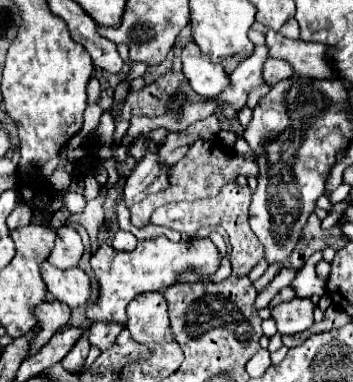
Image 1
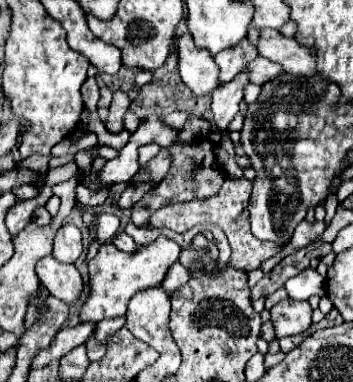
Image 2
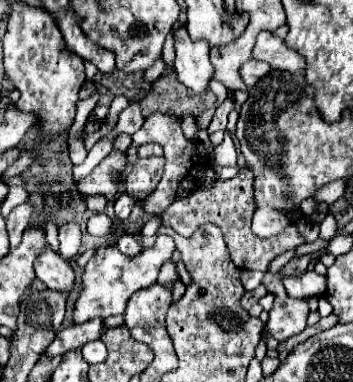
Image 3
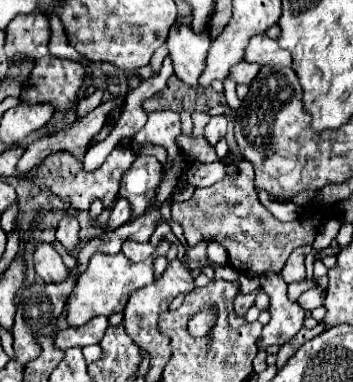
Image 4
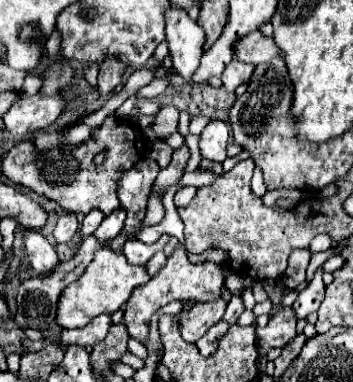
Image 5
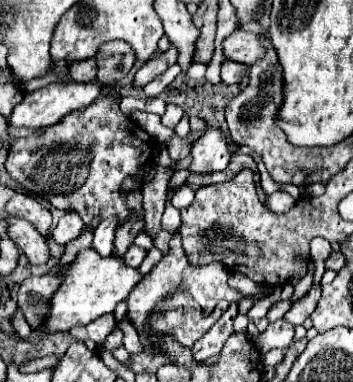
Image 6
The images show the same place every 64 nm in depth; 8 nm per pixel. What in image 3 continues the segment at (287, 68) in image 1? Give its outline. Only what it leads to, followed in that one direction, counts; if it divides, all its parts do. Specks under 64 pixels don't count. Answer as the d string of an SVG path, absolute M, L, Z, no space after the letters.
M248 60L248 62L242 64L242 68L240 68L240 76L242 76L244 84L250 86L250 88L252 88L264 74L268 74L268 72L270 72L270 66L264 64L264 62L260 62L260 60Z

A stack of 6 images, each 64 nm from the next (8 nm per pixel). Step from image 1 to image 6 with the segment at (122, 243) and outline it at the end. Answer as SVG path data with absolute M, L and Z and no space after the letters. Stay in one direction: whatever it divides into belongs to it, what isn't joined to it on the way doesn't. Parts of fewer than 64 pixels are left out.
M132 244L122 258L124 258L124 262L126 262L128 266L140 266L142 260L144 260L144 256L146 256L146 250L142 250L142 248L138 248L138 246Z

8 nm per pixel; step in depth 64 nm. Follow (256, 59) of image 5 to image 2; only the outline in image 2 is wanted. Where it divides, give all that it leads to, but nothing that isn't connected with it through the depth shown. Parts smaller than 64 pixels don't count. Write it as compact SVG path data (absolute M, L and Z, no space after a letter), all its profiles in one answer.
M272 28L260 30L256 48L258 56L264 56L270 62L280 64L284 72L296 76L314 76L316 56L308 48L300 46L294 38L284 38L278 30Z

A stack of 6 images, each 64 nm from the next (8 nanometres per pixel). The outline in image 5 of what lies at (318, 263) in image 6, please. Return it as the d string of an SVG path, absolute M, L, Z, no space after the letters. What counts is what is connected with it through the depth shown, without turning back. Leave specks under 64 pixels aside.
M318 234L318 236L310 242L310 252L312 252L312 254L314 254L314 252L324 252L324 250L330 248L330 244L332 244L332 240L330 240L328 234Z

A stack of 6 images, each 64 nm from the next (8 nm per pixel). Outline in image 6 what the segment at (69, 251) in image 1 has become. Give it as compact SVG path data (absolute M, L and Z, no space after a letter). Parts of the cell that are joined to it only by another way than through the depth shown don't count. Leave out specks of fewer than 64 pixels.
M66 212L66 214L60 218L60 222L54 226L52 238L54 238L58 244L66 246L70 240L74 240L74 238L80 236L82 226L84 226L84 222L82 222L82 218L80 218L78 212Z

